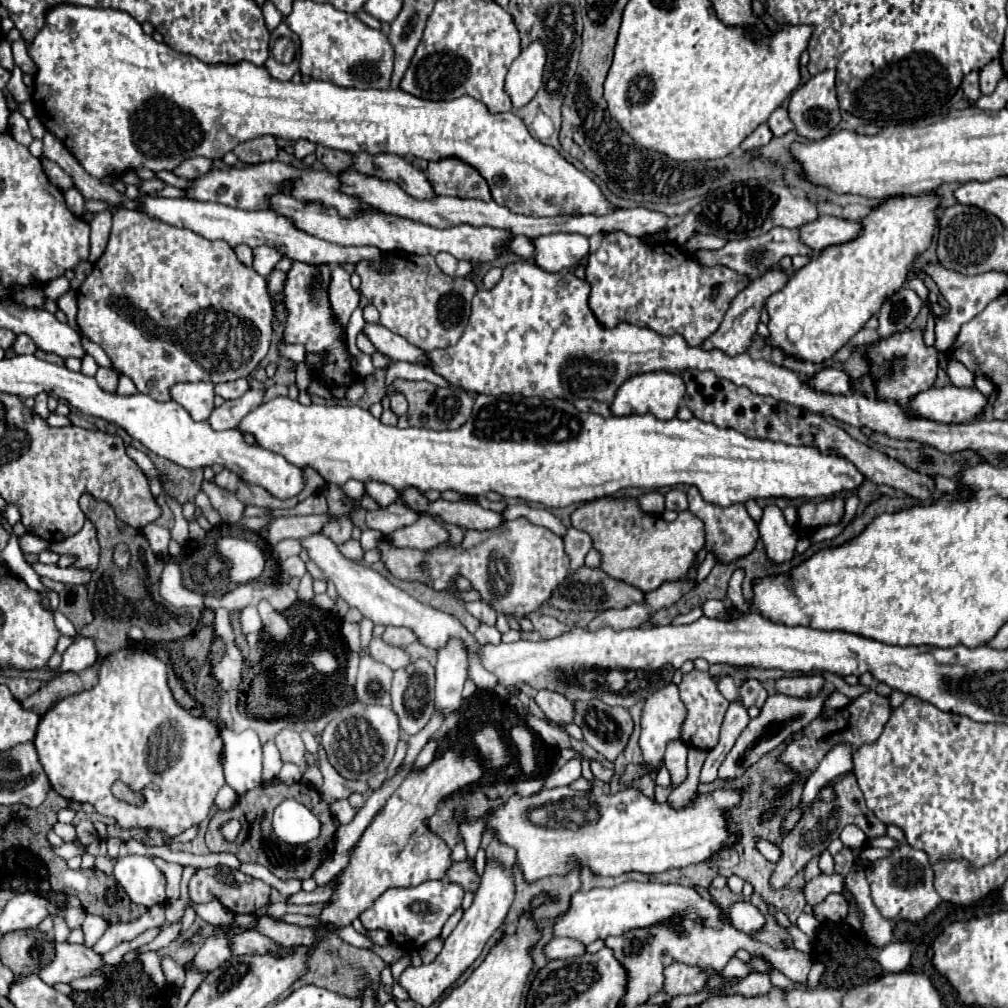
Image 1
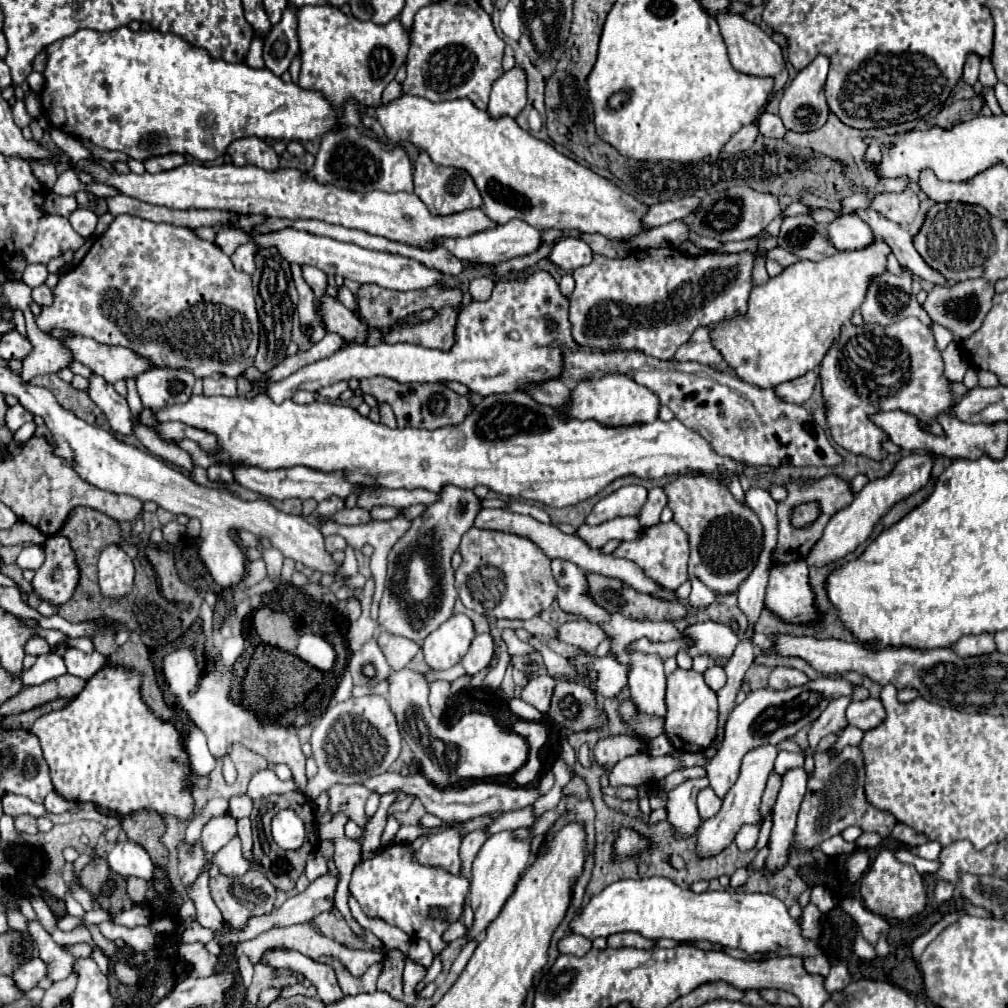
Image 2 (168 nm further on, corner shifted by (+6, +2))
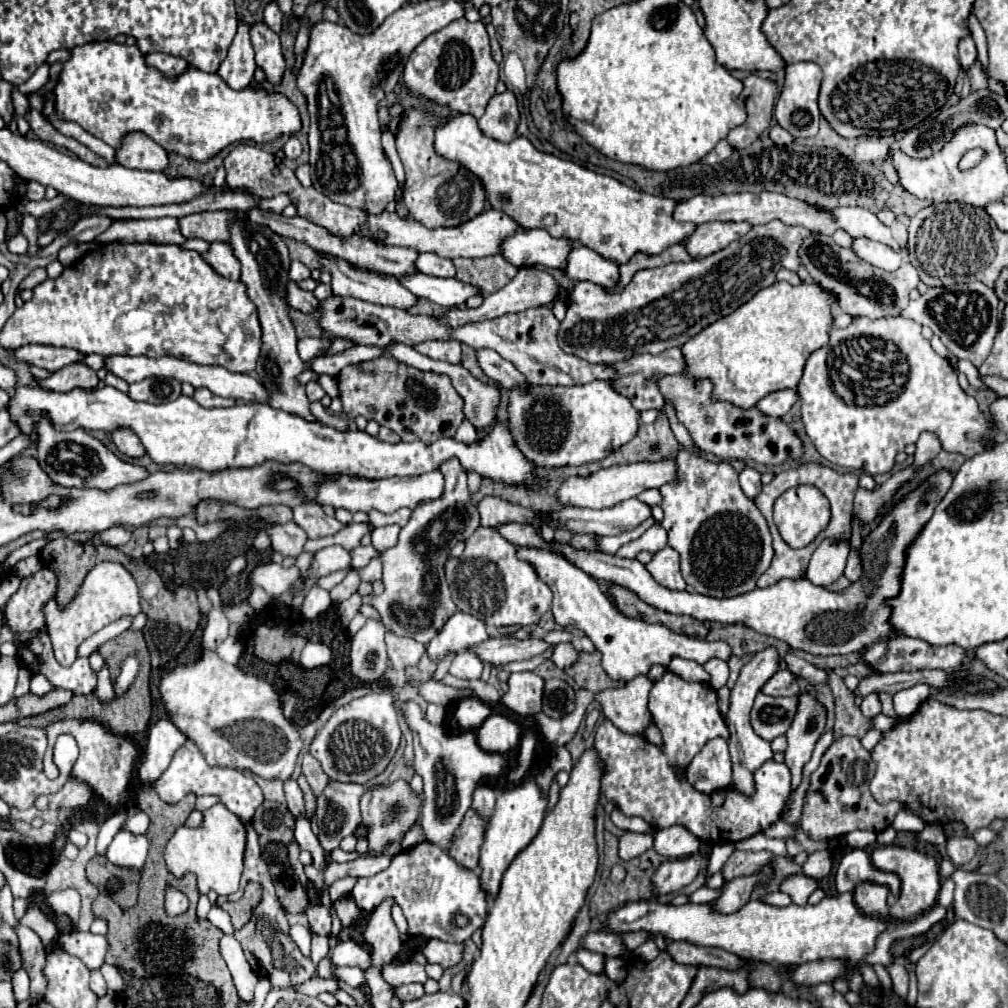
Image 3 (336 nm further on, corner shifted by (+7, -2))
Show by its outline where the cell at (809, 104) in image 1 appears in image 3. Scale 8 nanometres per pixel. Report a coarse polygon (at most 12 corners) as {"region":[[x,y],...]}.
{"region":[[814,62],[786,66],[774,106],[794,138],[818,134],[822,70]]}

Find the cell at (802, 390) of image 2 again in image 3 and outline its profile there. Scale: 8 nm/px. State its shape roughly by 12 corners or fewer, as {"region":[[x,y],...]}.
{"region":[[794,390],[764,396],[756,408],[780,418],[798,400]]}

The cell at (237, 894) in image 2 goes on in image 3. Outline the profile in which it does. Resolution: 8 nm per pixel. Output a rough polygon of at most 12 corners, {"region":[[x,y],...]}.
{"region":[[246,825],[240,890],[262,884],[262,902],[234,932],[258,976],[294,988],[314,964],[288,936],[258,836]]}

